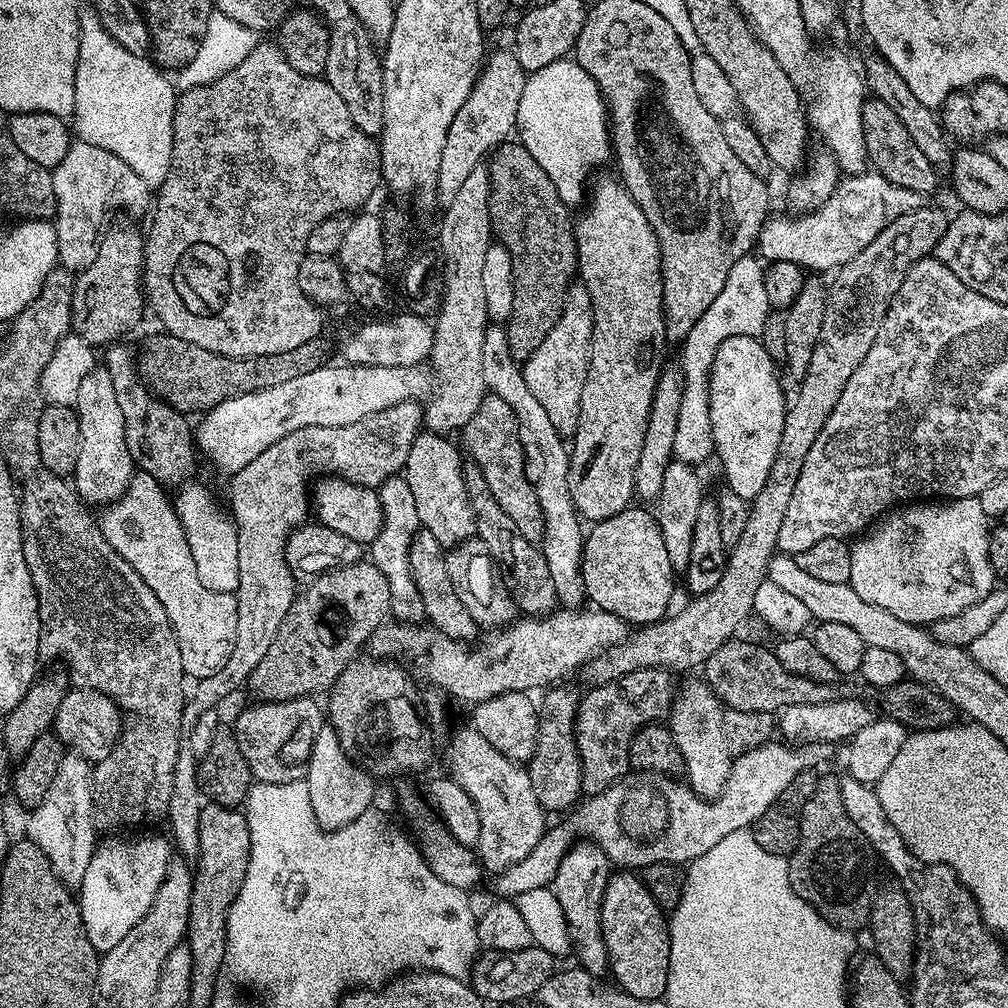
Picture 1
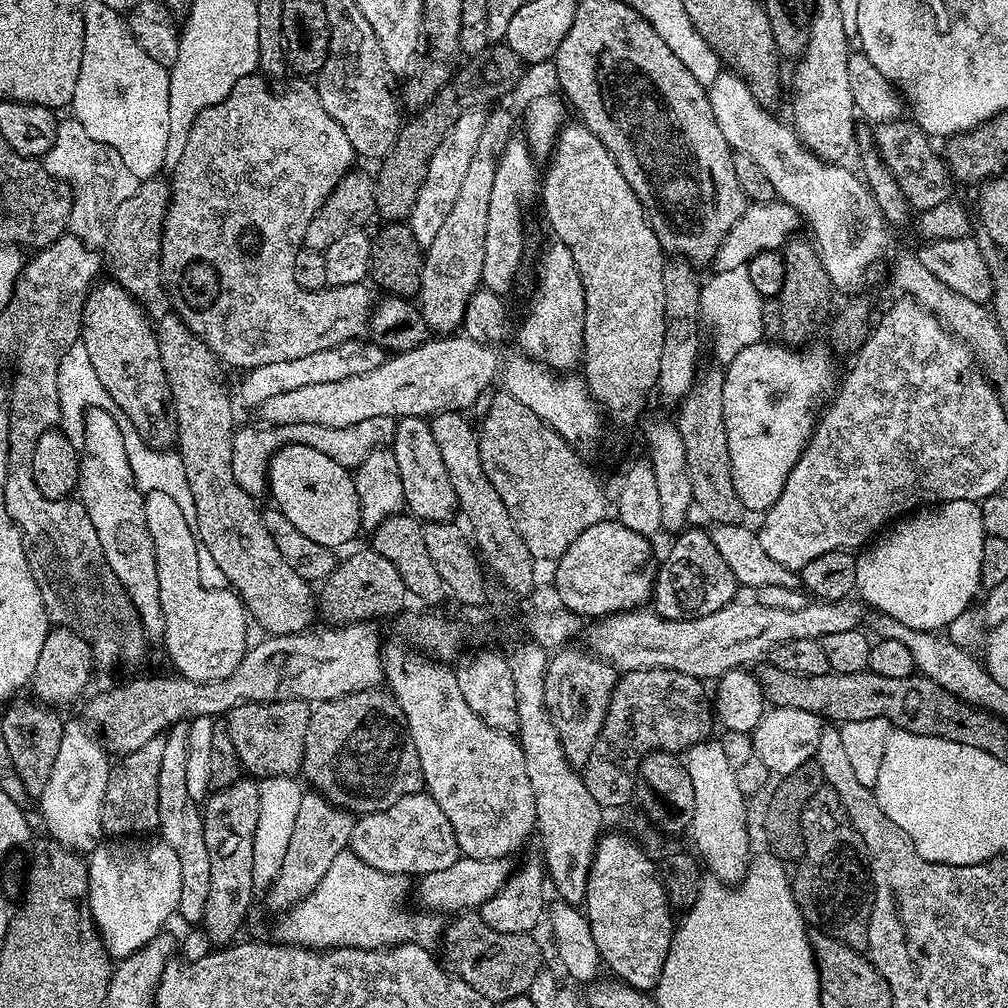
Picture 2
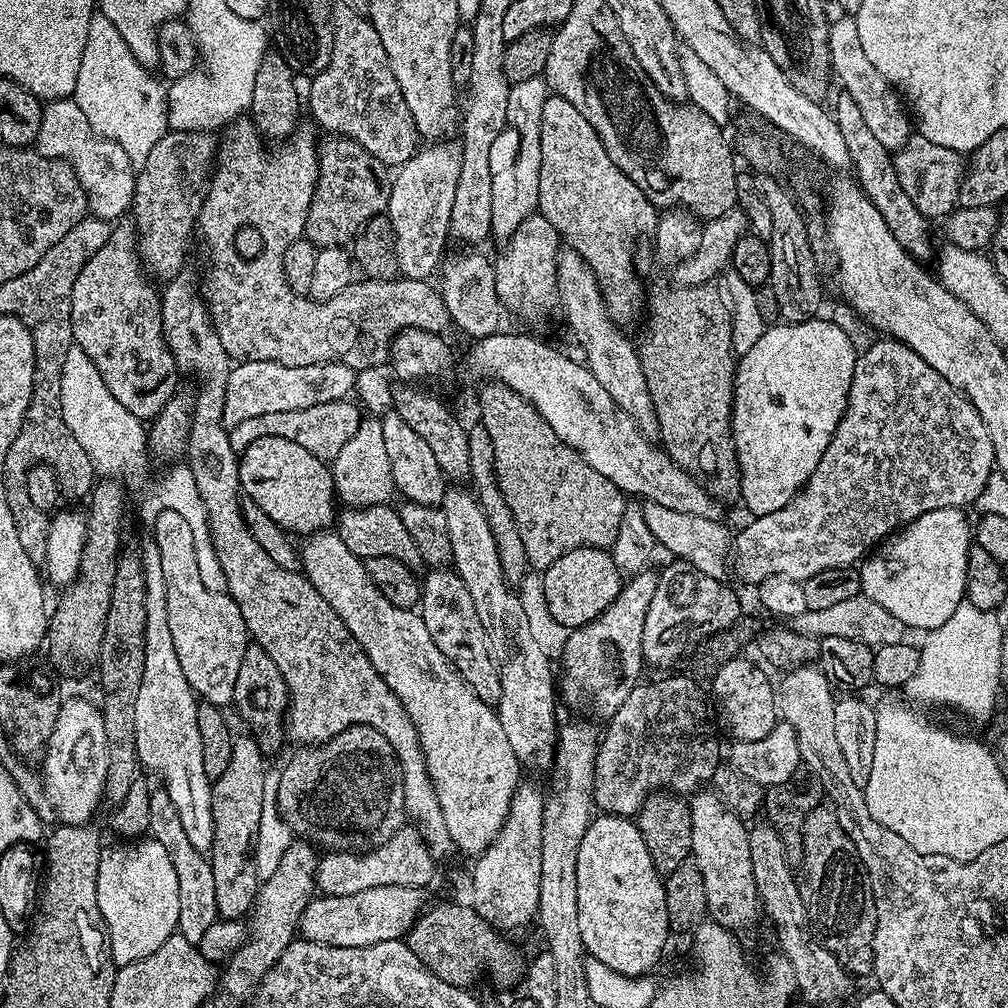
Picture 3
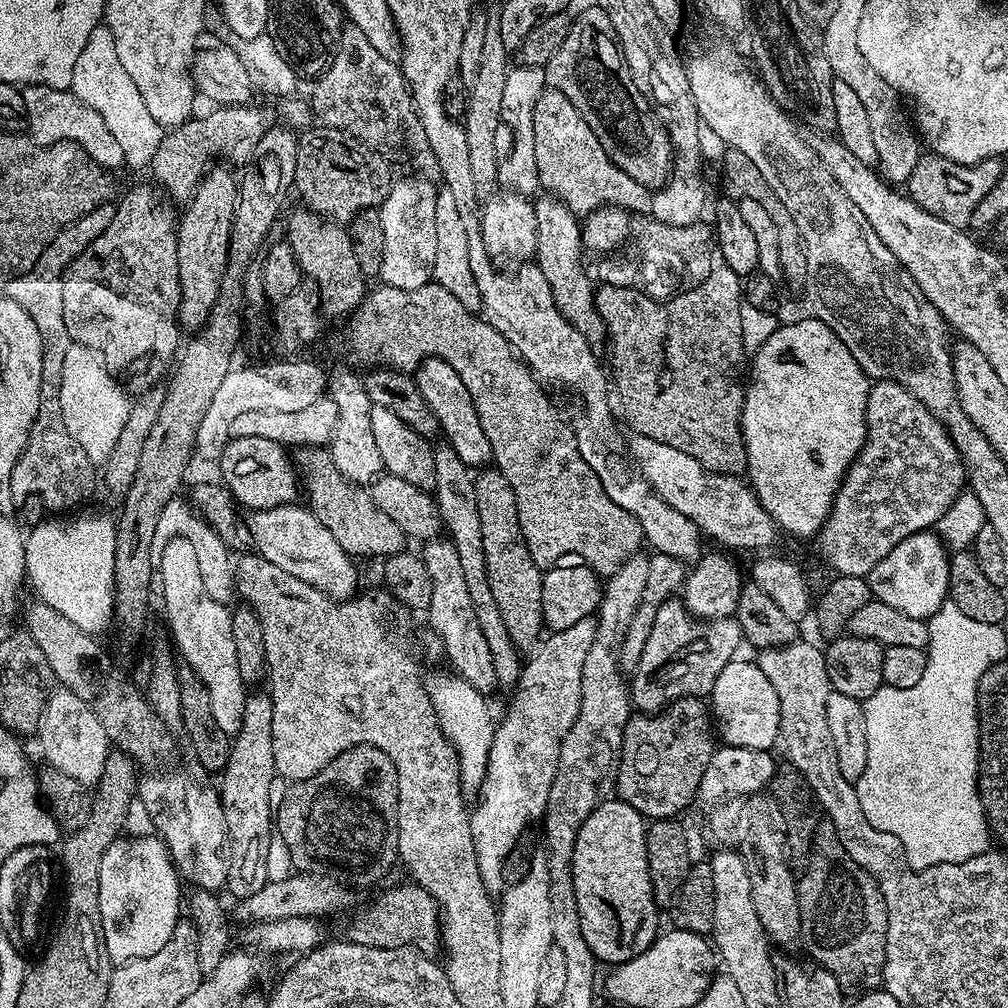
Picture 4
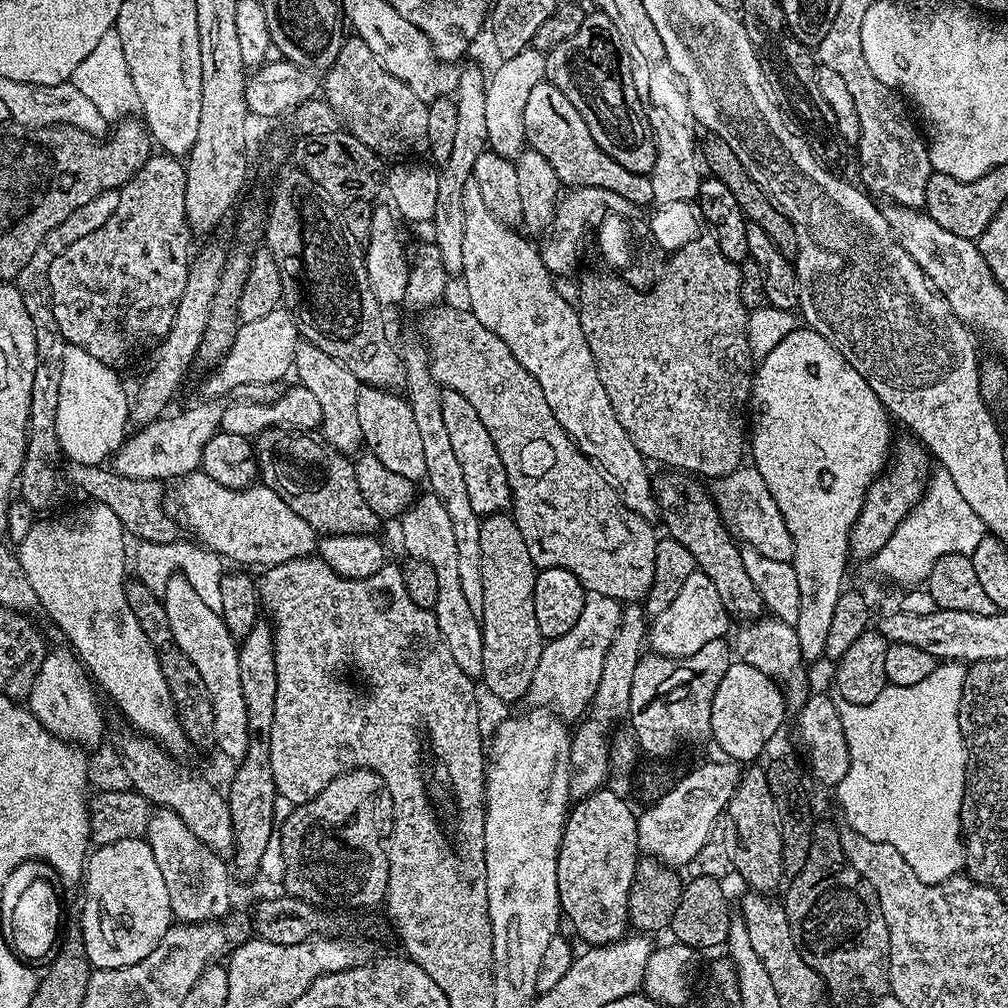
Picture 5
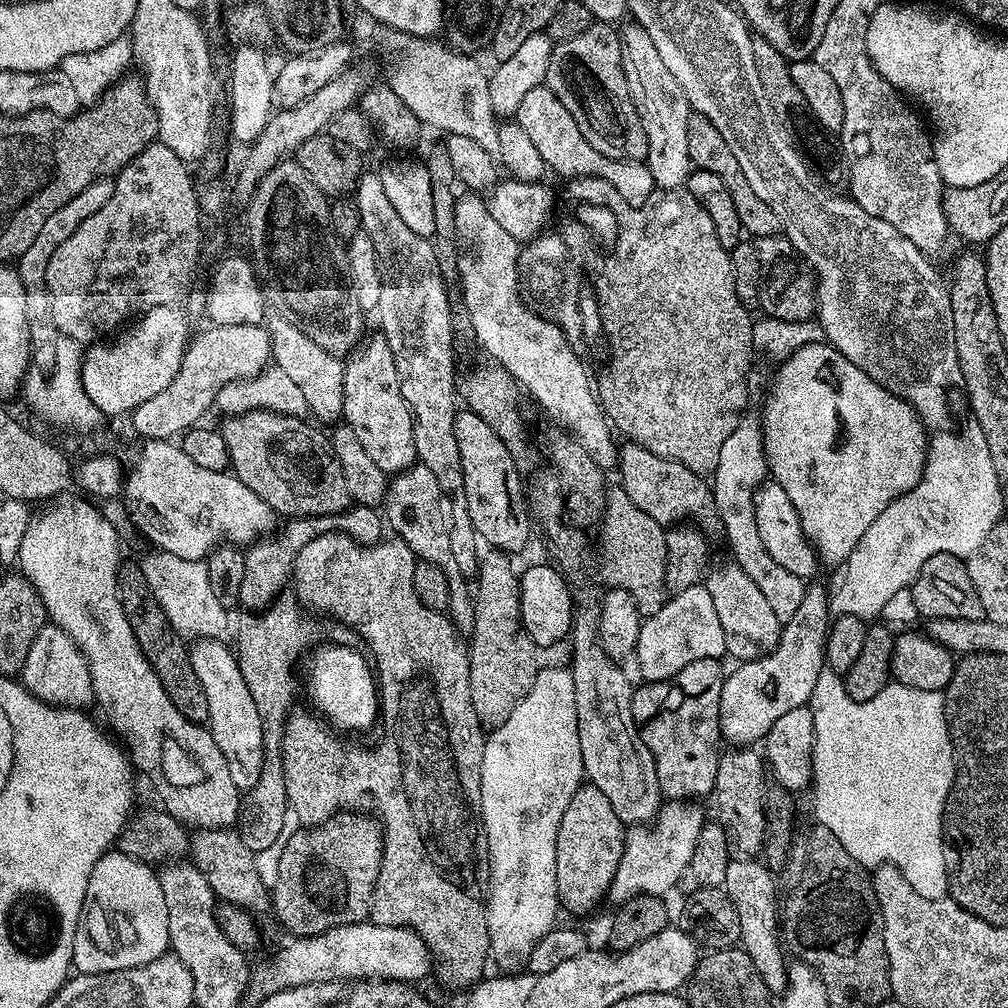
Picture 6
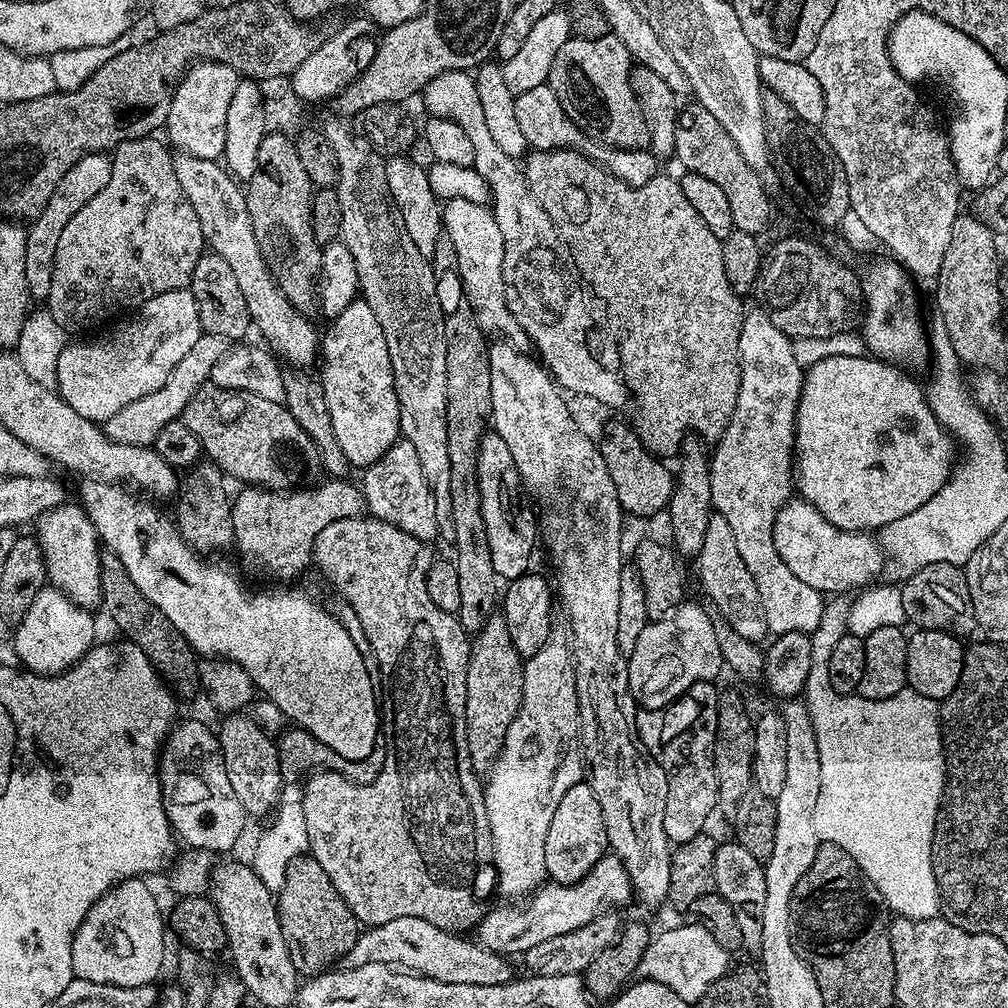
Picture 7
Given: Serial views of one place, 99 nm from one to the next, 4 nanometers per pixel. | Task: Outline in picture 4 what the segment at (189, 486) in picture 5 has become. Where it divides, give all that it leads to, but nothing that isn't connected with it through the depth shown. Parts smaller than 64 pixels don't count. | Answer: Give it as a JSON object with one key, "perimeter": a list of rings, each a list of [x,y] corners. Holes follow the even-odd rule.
{"perimeter":[[[297,503],[283,504],[277,508],[262,508],[251,513],[252,516],[246,520],[246,527],[248,530],[248,540],[250,544],[253,544],[255,555],[266,558],[266,562],[274,562],[274,566],[278,566],[278,570],[282,570],[286,574],[294,574],[294,578],[302,578],[302,582],[306,582],[310,586],[314,586],[318,590],[322,590],[322,594],[326,594],[331,600],[345,601],[351,600],[353,596],[357,595],[358,587],[356,583],[359,582],[360,576],[356,573],[357,561],[353,557],[349,556],[346,550],[342,550],[342,546],[338,546],[337,540],[334,538],[334,534],[330,534],[330,530],[326,530],[326,526],[322,526],[322,522],[318,522],[318,518],[312,513],[312,509],[307,506],[297,507]]]}

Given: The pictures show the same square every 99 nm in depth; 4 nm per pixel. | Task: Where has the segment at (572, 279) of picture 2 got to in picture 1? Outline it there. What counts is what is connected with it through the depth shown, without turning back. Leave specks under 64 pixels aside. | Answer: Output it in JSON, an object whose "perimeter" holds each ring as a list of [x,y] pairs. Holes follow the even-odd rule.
{"perimeter":[[[576,282],[569,287],[564,297],[564,309],[560,311],[556,325],[548,331],[542,346],[534,350],[531,359],[522,364],[525,382],[544,410],[551,414],[572,414],[579,409],[591,353],[592,299],[584,283]]]}

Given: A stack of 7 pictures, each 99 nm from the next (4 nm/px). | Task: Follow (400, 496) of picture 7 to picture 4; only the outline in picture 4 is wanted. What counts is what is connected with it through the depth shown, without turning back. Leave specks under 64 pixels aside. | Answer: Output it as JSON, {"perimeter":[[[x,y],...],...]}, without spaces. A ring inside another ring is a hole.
{"perimeter":[[[447,538],[427,541],[423,548],[422,559],[432,583],[426,619],[432,623],[449,662],[453,664],[451,667],[455,675],[470,682],[474,690],[491,694],[498,688],[494,674],[494,658],[490,654],[490,646],[486,646],[486,634],[482,634],[482,626],[478,626],[478,614],[474,614],[474,602],[470,602],[470,590],[466,587],[466,577],[458,558],[458,550],[454,550],[452,541]]]}

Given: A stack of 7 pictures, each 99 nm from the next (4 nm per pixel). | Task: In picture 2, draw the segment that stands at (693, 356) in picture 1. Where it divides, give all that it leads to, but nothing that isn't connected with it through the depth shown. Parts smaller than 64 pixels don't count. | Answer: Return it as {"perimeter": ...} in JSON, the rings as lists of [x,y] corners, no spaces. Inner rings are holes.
{"perimeter":[[[747,267],[713,271],[711,275],[708,281],[703,281],[700,289],[700,319],[703,327],[713,332],[715,363],[727,366],[743,348],[759,344],[765,339],[762,322],[762,302],[765,297],[754,290],[754,282],[750,282]]]}

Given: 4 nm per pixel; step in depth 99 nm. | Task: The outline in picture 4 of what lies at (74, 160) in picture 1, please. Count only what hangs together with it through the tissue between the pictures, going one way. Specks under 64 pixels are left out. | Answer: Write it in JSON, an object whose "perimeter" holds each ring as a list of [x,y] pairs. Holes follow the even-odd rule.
{"perimeter":[[[27,85],[23,89],[24,105],[28,111],[27,135],[35,144],[57,144],[63,140],[73,140],[94,161],[105,170],[117,170],[125,167],[122,146],[114,139],[114,134],[102,122],[102,114],[98,110],[86,106],[67,88],[51,88],[50,86]]]}

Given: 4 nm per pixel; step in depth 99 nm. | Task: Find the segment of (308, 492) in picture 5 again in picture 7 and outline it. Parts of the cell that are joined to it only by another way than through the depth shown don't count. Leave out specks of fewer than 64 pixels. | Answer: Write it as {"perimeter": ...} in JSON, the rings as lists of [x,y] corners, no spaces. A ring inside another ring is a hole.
{"perimeter":[[[209,382],[196,391],[190,402],[186,402],[182,419],[198,438],[203,455],[216,464],[225,477],[232,479],[233,476],[241,480],[239,483],[244,486],[271,488],[273,492],[295,490],[302,484],[300,475],[304,472],[304,456],[317,455],[315,442],[310,434],[306,434],[306,430],[302,430],[302,426],[298,426],[294,414],[290,414],[290,410],[283,404],[270,402],[270,398],[258,398],[258,394],[220,388]]]}

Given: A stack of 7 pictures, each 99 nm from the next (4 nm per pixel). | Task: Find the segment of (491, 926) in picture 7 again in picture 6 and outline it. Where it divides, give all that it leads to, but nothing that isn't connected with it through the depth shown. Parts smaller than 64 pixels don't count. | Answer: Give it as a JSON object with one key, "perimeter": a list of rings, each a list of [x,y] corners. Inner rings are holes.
{"perimeter":[[[668,802],[656,813],[656,819],[651,826],[632,826],[627,829],[622,850],[622,862],[618,862],[618,870],[614,874],[614,882],[608,887],[607,899],[613,900],[613,905],[621,906],[633,896],[663,897],[672,887],[679,885],[683,878],[698,842],[698,834],[706,823],[706,816],[696,802]]]}

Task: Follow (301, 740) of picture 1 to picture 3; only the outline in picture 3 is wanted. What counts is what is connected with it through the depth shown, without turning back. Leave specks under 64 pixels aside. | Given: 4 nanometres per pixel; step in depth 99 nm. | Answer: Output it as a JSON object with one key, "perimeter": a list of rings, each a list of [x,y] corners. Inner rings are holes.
{"perimeter":[[[249,643],[246,653],[243,654],[242,665],[238,670],[238,679],[235,683],[235,698],[233,703],[243,720],[249,724],[251,735],[255,736],[261,750],[272,754],[286,744],[286,713],[288,711],[288,687],[282,678],[278,666],[262,650],[258,643]]]}

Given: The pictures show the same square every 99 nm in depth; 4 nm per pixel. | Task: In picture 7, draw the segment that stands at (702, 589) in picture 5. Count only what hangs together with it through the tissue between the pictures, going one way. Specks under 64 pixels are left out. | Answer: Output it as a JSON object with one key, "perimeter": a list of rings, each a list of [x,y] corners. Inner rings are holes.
{"perimeter":[[[685,602],[662,619],[648,623],[642,634],[638,634],[634,650],[627,653],[627,657],[630,690],[641,709],[664,708],[690,690],[690,686],[703,680],[715,681],[720,668],[725,667],[716,624],[705,608]]]}

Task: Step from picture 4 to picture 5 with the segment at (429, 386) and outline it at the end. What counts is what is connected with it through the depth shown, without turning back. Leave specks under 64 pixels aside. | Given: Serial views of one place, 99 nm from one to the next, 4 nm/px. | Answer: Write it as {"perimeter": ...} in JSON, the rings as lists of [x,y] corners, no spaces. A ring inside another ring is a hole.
{"perimeter":[[[446,388],[441,391],[440,401],[442,402],[442,423],[446,425],[446,431],[450,438],[450,447],[458,457],[458,463],[462,465],[462,475],[466,481],[466,491],[470,493],[470,506],[474,506],[474,514],[481,518],[494,516],[503,513],[512,507],[512,491],[510,482],[506,478],[506,466],[502,466],[502,458],[498,458],[498,449],[494,446],[486,426],[482,426],[482,418],[474,411],[474,406],[462,398],[453,388]]]}

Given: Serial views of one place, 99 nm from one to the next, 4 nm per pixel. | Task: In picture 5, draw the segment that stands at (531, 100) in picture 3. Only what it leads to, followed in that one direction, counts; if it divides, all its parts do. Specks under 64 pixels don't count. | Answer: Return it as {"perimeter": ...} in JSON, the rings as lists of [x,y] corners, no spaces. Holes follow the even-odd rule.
{"perimeter":[[[534,47],[522,50],[522,54],[514,54],[514,58],[500,60],[497,68],[487,77],[485,86],[486,130],[489,131],[487,147],[500,156],[515,158],[524,151],[524,115],[526,101],[530,99],[530,90],[545,79],[545,53]]]}

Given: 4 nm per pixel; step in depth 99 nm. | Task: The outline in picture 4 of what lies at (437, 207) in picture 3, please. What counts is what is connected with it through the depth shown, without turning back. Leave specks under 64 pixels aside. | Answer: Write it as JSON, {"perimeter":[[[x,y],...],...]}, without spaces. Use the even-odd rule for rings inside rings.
{"perimeter":[[[400,180],[393,183],[390,194],[378,211],[384,252],[381,254],[379,279],[389,288],[418,290],[433,279],[432,267],[437,253],[437,231],[435,230],[435,198],[437,185],[428,180]]]}

